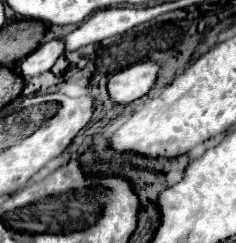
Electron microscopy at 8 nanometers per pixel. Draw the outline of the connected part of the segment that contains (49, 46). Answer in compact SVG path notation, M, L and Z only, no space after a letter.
M50 40L46 44L42 44L38 50L34 50L28 58L22 60L20 76L24 76L24 78L40 76L42 72L50 70L62 54L64 54L64 44L60 40Z

